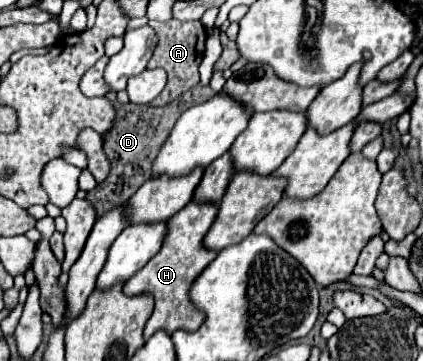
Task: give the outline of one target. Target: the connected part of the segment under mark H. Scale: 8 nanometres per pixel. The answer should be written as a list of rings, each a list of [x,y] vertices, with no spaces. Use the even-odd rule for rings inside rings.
[[[189,202],[183,210],[179,210],[173,218],[167,222],[167,236],[163,240],[161,250],[135,274],[123,284],[123,294],[135,296],[135,294],[151,294],[155,300],[155,308],[151,318],[145,324],[143,338],[149,340],[157,330],[165,330],[167,334],[173,334],[175,330],[187,330],[195,332],[203,324],[203,314],[191,304],[189,300],[189,286],[199,276],[199,272],[215,258],[215,252],[209,252],[203,248],[201,240],[205,232],[209,230],[211,222],[217,216],[217,206],[207,206],[199,202]]]

